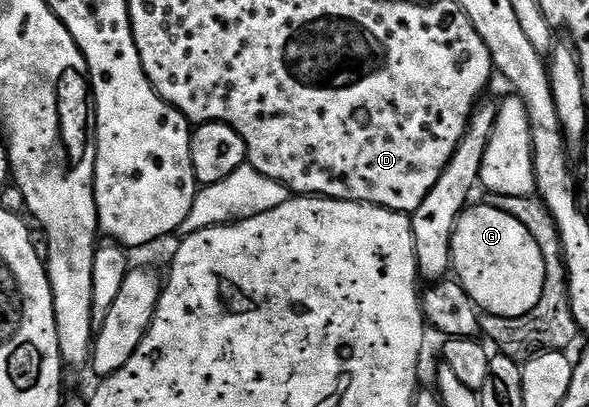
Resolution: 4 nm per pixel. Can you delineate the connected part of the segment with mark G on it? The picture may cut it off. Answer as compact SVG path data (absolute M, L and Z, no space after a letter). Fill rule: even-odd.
M484 203L470 204L457 220L451 239L451 255L453 256L451 269L456 280L461 282L461 286L467 291L469 298L477 304L482 314L522 317L527 315L527 311L531 311L531 307L535 307L535 303L539 303L539 295L543 295L545 278L543 251L539 251L539 243L535 243L528 224L507 215L507 211L499 211Z

